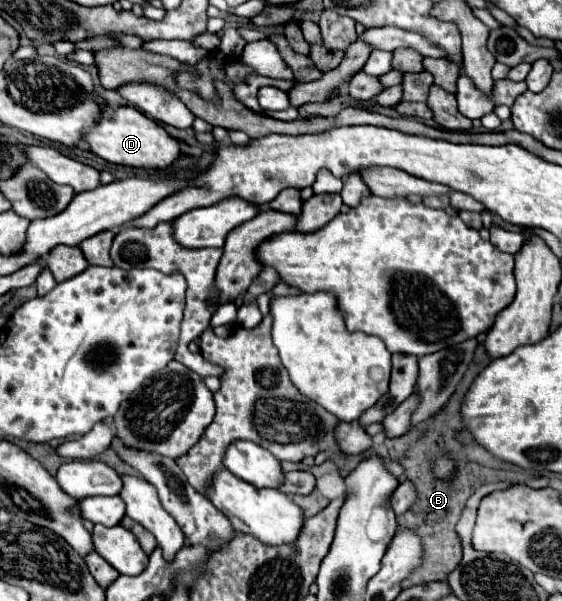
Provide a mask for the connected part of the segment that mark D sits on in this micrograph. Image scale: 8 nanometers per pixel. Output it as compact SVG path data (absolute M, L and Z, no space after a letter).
M130 105L118 109L104 107L100 123L88 129L84 133L84 139L90 145L90 151L96 153L98 157L116 165L126 165L136 169L166 169L182 155L178 139L170 137L162 125L148 119L144 113L140 113Z

